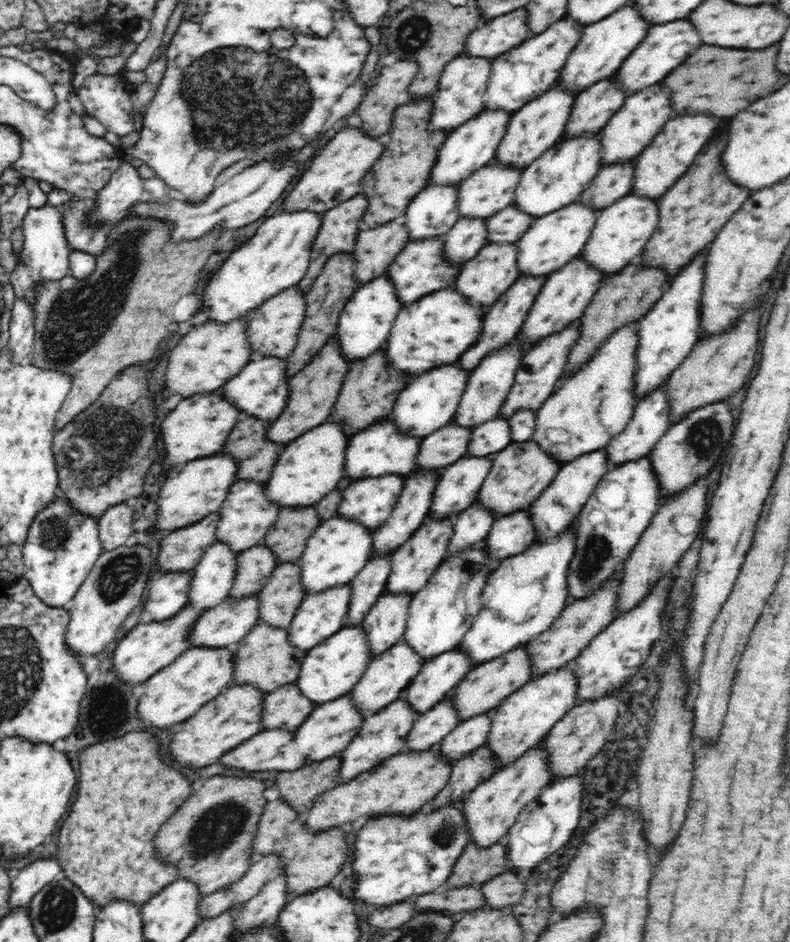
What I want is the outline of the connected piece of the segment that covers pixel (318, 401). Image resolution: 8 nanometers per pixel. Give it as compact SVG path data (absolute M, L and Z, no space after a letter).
M333 336L303 370L288 380L289 395L287 396L286 408L277 419L271 422L266 431L266 440L285 446L295 438L302 436L310 428L327 422L330 414L334 412L334 403L337 401L342 381L348 374L349 368L350 362L341 354L339 342Z

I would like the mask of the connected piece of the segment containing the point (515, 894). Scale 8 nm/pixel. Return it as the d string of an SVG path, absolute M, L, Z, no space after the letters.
M506 870L481 885L485 905L490 908L508 908L516 904L524 894L525 877Z

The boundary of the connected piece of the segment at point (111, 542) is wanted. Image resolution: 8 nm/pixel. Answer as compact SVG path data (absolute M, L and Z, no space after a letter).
M129 501L110 506L99 517L98 524L99 539L104 551L124 546L133 533L133 509L129 507Z

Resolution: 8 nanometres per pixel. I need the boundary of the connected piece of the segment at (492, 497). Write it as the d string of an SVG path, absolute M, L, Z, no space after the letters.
M533 439L511 442L504 450L492 456L492 466L478 491L476 501L491 510L496 518L529 508L539 494L552 484L561 466Z

